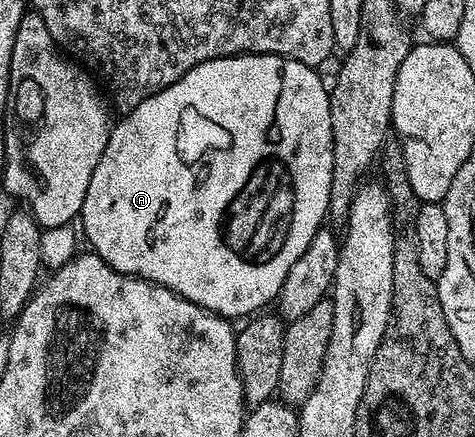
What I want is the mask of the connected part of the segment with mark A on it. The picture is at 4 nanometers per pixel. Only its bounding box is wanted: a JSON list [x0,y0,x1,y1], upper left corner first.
[79,56,333,318]

